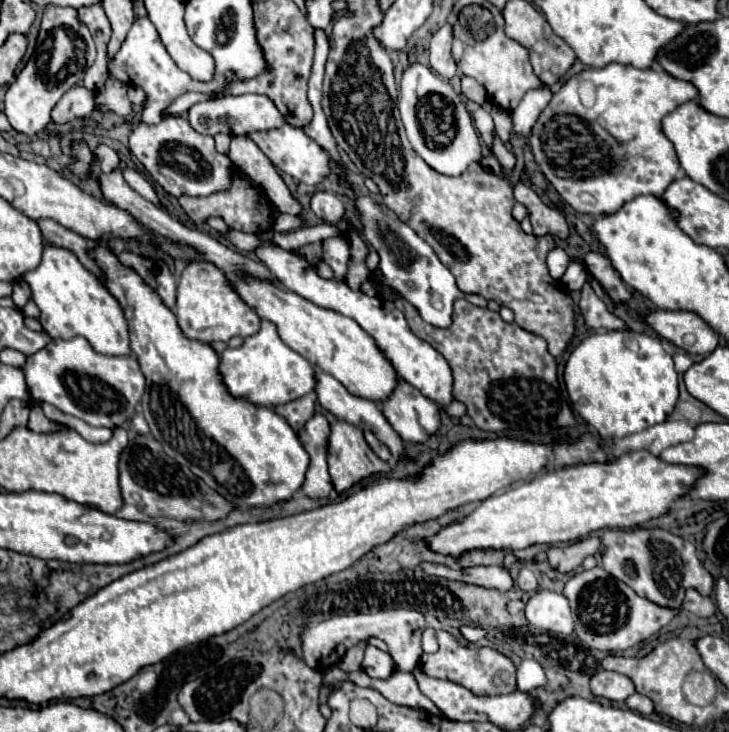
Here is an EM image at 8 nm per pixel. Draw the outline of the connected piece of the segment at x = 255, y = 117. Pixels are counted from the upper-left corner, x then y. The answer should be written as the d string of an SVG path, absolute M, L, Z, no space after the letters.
M248 94L248 96L228 96L228 98L198 102L188 110L188 122L198 134L204 134L204 136L214 136L218 132L234 136L234 134L244 134L244 132L280 128L284 124L284 116L280 116L278 108L266 96Z

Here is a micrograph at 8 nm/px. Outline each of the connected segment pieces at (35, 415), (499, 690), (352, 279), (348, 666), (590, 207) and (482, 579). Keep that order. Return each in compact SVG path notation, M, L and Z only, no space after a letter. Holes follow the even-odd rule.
M38 404L32 406L32 412L30 412L30 422L28 422L28 428L32 428L34 432L50 432L52 428L62 428L62 424L56 424L52 420L48 420L42 412L42 408Z
M441 629L436 630L436 638L440 644L438 652L436 654L424 654L420 658L420 668L428 668L430 676L458 682L476 694L488 694L488 696L510 694L516 690L516 668L500 652L490 650L490 648L470 650L466 646L460 646L454 636L450 636L448 632Z
M348 230L348 238L352 242L352 252L350 252L350 258L348 258L348 274L346 274L346 284L350 288L360 288L360 284L364 280L368 280L370 276L370 270L366 268L366 254L368 254L368 248L366 248L366 242L358 236L356 230Z
M360 642L360 644L352 646L352 648L340 658L340 664L338 664L338 666L340 666L344 672L354 672L354 670L358 670L360 664L362 664L366 646L368 646L368 642Z
M608 64L604 68L586 68L576 76L568 78L566 84L552 96L550 104L542 110L532 132L528 134L528 144L532 148L534 160L540 166L546 180L556 188L556 192L582 214L612 214L624 202L640 196L654 194L660 196L668 184L676 178L680 164L676 160L676 152L672 142L664 136L660 128L660 120L672 112L676 106L694 100L696 88L692 84L684 84L682 80L672 80L664 70L638 70L624 64ZM582 82L590 82L596 86L596 102L592 108L582 110L582 100L578 86Z
M422 564L424 572L432 572L432 576L442 576L448 580L458 580L498 592L508 592L514 588L514 580L508 570L500 566L474 566L474 568L464 568L464 570L452 570L446 566L438 564Z

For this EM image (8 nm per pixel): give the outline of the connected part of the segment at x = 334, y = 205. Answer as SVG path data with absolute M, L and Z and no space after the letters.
M316 192L310 208L314 208L314 214L326 224L338 224L344 218L344 204L330 192Z

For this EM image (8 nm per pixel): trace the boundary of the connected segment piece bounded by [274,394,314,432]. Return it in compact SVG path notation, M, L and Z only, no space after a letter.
M306 394L298 400L284 404L284 406L276 406L274 410L282 418L286 418L286 422L292 426L294 432L298 432L306 424L306 420L310 420L314 416L314 398Z

